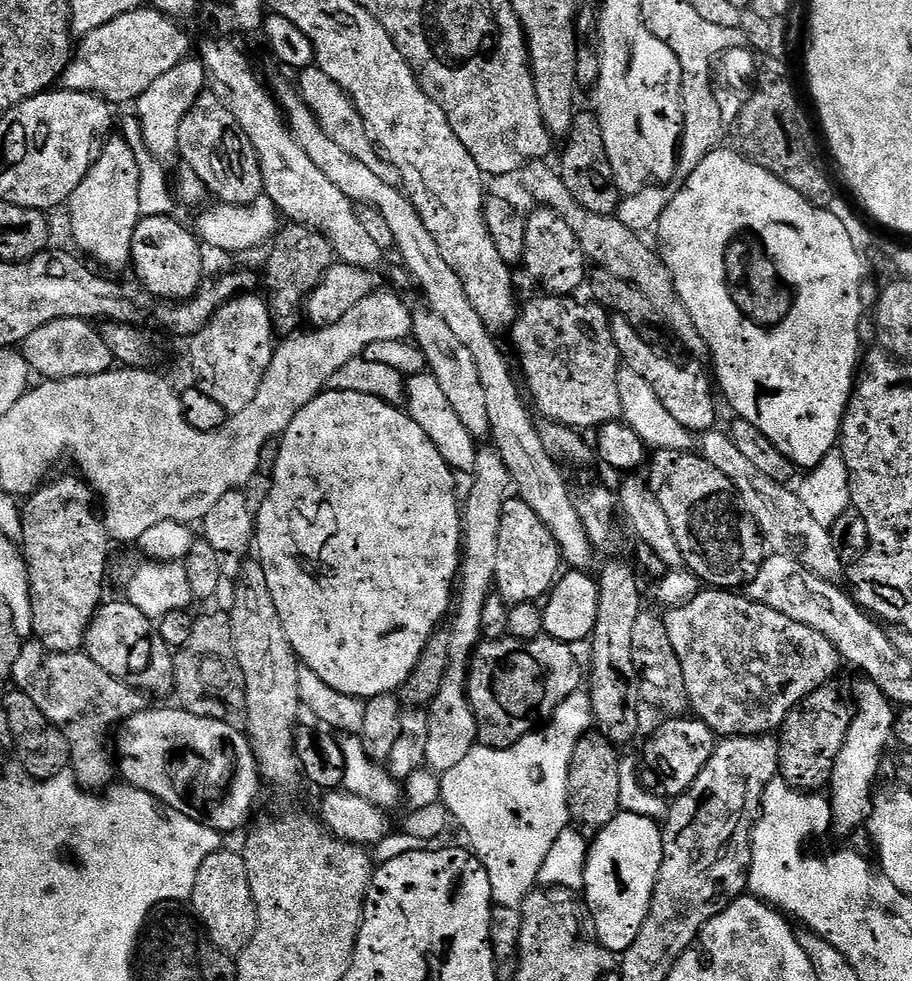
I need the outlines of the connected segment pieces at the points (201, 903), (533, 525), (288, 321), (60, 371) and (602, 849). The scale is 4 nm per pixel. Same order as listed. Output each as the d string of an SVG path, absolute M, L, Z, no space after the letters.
M221 850L210 854L198 870L194 890L190 897L191 911L204 926L208 937L223 952L239 954L256 933L256 902L250 888L250 874L239 851Z
M510 498L502 506L502 526L498 526L498 563L494 565L494 570L496 571L495 591L509 606L528 601L536 602L547 597L561 575L562 557L558 542L554 542L554 534L550 534L542 518L534 514L534 510L525 500Z
M288 222L279 229L271 241L272 253L268 256L268 265L262 272L262 284L272 293L267 293L268 313L272 316L272 326L281 337L291 338L301 331L300 323L306 320L306 305L313 290L320 285L324 272L334 262L332 243L321 232L308 228L304 224Z
M55 320L42 326L22 345L22 353L31 371L40 378L48 380L65 380L90 374L110 372L114 367L114 359L109 347L100 336L99 327L86 320Z
M621 811L607 826L599 829L595 836L588 845L582 899L588 903L588 908L592 911L592 924L596 927L595 939L606 950L623 954L627 948L634 946L648 917L658 870L664 857L664 834L661 825L653 817Z

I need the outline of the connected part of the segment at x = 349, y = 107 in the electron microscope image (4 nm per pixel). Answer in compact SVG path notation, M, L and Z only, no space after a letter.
M315 66L301 71L299 76L300 96L310 106L324 132L330 134L330 138L334 142L338 142L338 146L342 146L342 150L346 150L348 154L354 154L354 158L358 158L358 162L362 162L374 174L378 174L378 178L382 178L382 182L399 185L398 170L389 160L384 159L376 145L372 143L371 138L366 134L366 126L362 122L358 110L352 104L351 98L325 72L321 72Z

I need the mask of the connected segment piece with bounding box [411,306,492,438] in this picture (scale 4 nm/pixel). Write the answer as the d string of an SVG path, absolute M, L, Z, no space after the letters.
M427 306L418 307L412 313L412 331L416 344L420 347L422 355L428 359L427 371L438 380L443 393L454 406L454 411L466 426L466 430L475 438L487 437L491 433L490 413L486 410L486 389L478 375L478 365L470 350L466 350L465 344L442 322L438 314L432 312Z

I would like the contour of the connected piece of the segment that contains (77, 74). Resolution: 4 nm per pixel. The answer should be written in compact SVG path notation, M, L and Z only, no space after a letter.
M143 6L132 12L122 13L113 21L106 22L100 29L85 35L75 45L72 60L69 61L62 77L63 87L69 92L94 92L116 106L128 103L131 105L139 101L141 94L150 90L150 86L154 86L154 82L158 82L158 78L162 78L166 70L174 70L174 66L189 59L188 47L191 46L192 40L176 24L179 23L173 17L157 11L152 6Z

